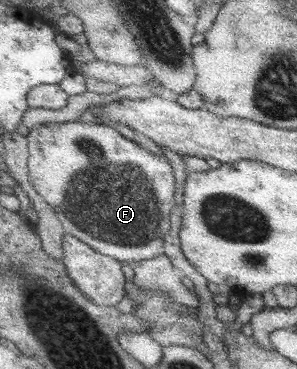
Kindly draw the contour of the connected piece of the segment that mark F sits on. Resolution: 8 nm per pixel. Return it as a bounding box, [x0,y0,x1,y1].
[28,118,177,264]

